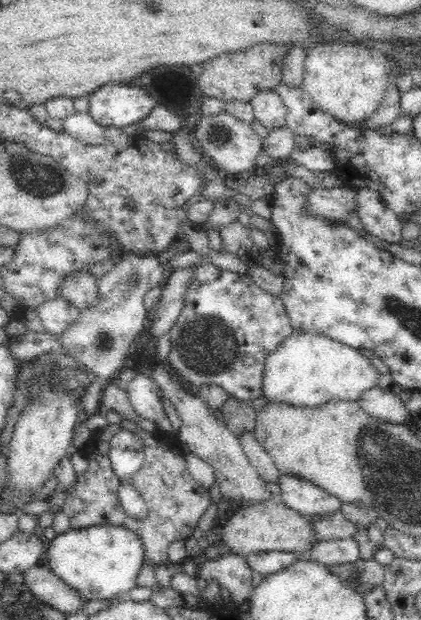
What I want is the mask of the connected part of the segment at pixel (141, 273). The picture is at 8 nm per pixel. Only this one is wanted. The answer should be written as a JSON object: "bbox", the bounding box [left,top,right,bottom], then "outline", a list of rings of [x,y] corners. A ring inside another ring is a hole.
{"bbox":[55,242,177,383],"outline":[[[173,242],[165,249],[165,252],[159,255],[131,252],[130,255],[116,258],[115,267],[111,271],[107,271],[100,279],[96,279],[96,304],[80,309],[79,317],[74,324],[69,325],[64,332],[55,334],[57,341],[63,346],[64,354],[75,359],[87,372],[95,373],[97,379],[103,383],[109,382],[119,374],[123,367],[123,359],[127,359],[127,353],[131,349],[131,343],[147,325],[145,324],[147,308],[144,306],[144,297],[150,289],[161,287],[169,274],[170,262],[177,255],[176,247],[172,247],[172,245]]]}

